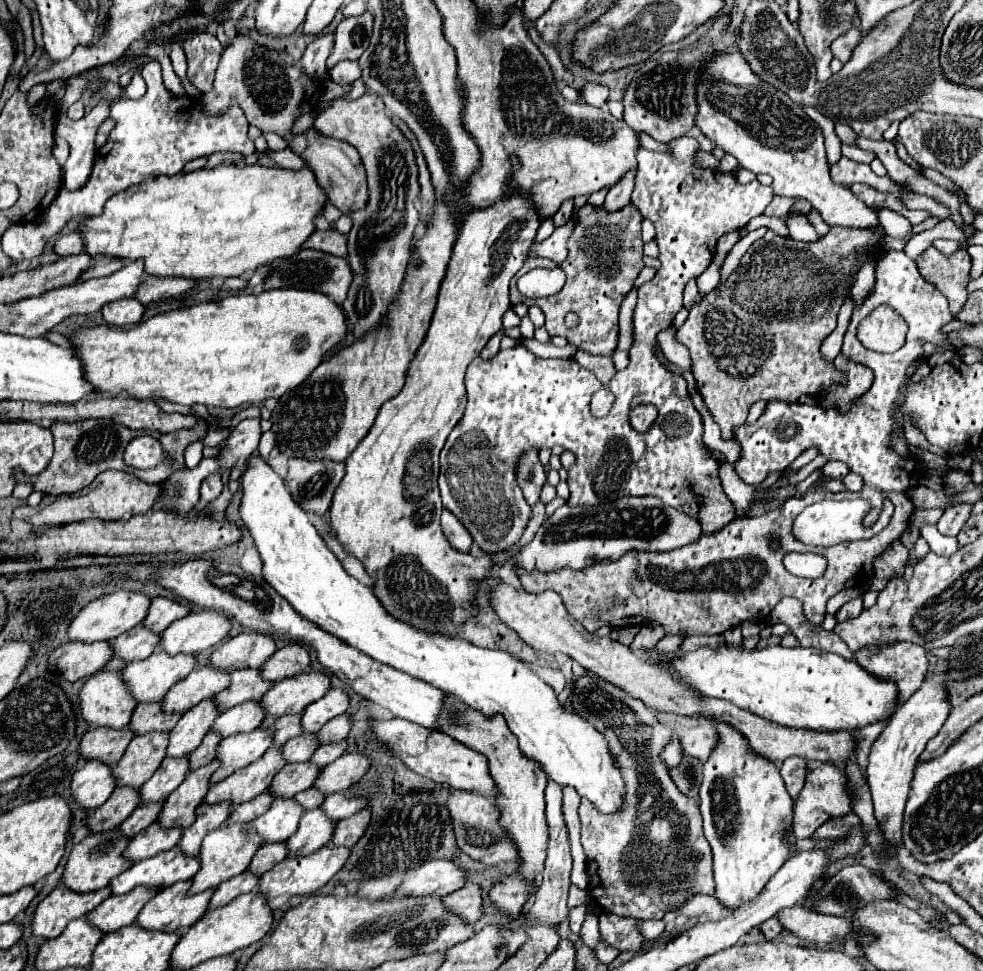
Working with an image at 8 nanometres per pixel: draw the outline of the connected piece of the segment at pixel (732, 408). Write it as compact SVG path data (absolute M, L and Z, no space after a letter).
M830 227L830 231L814 243L794 241L768 231L766 237L758 239L750 247L750 281L748 253L740 265L730 273L726 281L714 287L690 309L686 323L678 329L678 341L690 349L692 371L698 383L698 391L704 397L714 421L722 429L722 437L730 439L736 425L746 423L750 405L756 401L796 401L802 393L824 393L830 383L840 379L840 373L832 363L820 357L822 339L834 331L836 317L850 291L852 269L862 265L862 257L878 261L884 249L878 241L884 239L884 229L862 231L854 227Z

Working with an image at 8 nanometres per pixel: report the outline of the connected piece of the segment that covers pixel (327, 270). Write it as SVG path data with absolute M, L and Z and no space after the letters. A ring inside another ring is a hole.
M302 249L292 257L278 259L272 265L270 275L264 279L264 289L282 289L282 287L312 289L312 291L328 295L332 301L342 305L342 301L346 299L350 283L352 283L352 269L350 269L346 259L322 253L322 251L314 251L314 249Z

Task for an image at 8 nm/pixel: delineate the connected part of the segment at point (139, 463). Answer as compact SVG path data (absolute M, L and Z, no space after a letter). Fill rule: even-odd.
M142 435L134 437L124 449L124 463L134 469L154 469L160 463L166 463L164 449L158 439Z

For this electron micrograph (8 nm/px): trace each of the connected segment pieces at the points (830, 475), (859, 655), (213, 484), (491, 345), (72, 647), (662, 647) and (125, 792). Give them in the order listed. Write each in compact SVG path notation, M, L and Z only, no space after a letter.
M828 461L824 467L820 467L820 471L822 471L822 477L826 477L826 479L844 479L844 475L850 469L842 461Z
M894 641L894 643L878 643L878 653L870 651L870 647L862 647L856 651L856 661L878 677L892 677L900 689L900 703L908 699L924 681L928 673L928 655L916 643Z
M212 473L208 475L208 479L202 483L202 489L200 489L200 499L202 499L202 505L214 501L224 489L224 483L222 483L222 477L218 473Z
M498 331L498 335L494 335L494 337L486 343L486 347L482 349L480 355L482 355L482 357L492 357L494 353L498 353L498 351L500 351L500 339L502 339L502 335L504 335L504 333Z
M108 641L64 643L52 655L56 657L50 657L50 667L74 683L98 673L112 659L112 649Z
M666 635L662 637L658 643L656 643L656 653L666 653L666 651L678 651L682 643L682 637L672 637L672 635Z
M118 787L104 805L100 805L94 813L88 815L86 827L90 833L110 831L112 827L118 827L136 807L138 807L138 789Z

